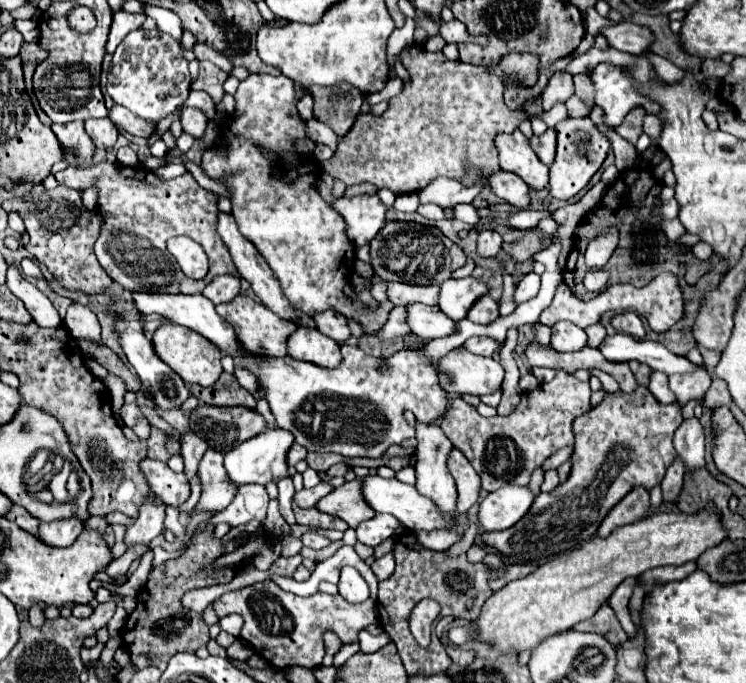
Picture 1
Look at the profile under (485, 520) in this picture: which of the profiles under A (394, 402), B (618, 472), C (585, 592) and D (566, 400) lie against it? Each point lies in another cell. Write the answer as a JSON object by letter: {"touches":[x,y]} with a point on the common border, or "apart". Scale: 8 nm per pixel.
{"A":"apart","B":{"touches":[512,524]},"C":"apart","D":{"touches":[506,486]}}

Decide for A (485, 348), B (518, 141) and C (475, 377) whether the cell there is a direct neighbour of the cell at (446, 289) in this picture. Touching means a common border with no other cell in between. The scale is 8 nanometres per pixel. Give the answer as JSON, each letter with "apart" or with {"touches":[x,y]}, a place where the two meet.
{"A":"apart","B":"apart","C":"apart"}

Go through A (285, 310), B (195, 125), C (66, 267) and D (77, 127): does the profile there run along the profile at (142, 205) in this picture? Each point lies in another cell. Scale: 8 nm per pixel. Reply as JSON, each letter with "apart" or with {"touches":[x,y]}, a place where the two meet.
{"A":{"touches":[225,244]},"B":"apart","C":{"touches":[95,243]},"D":{"touches":[79,166]}}

